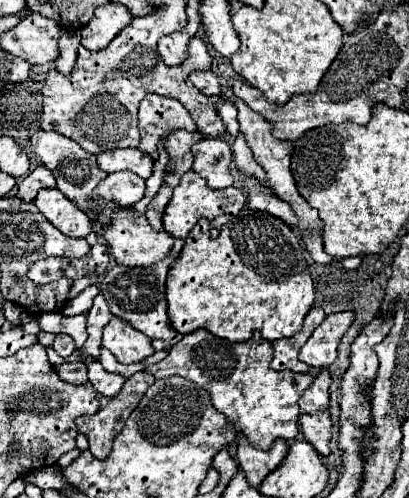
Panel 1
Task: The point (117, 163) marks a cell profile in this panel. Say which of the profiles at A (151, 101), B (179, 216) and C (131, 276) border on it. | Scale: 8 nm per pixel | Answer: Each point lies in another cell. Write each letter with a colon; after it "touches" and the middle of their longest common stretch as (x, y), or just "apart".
A: touches (147, 153)
B: apart
C: apart

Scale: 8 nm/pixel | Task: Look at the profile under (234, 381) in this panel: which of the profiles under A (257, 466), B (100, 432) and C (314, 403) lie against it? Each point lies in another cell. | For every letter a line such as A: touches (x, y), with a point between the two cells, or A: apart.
A: touches (263, 449)
B: touches (151, 373)
C: touches (303, 394)

